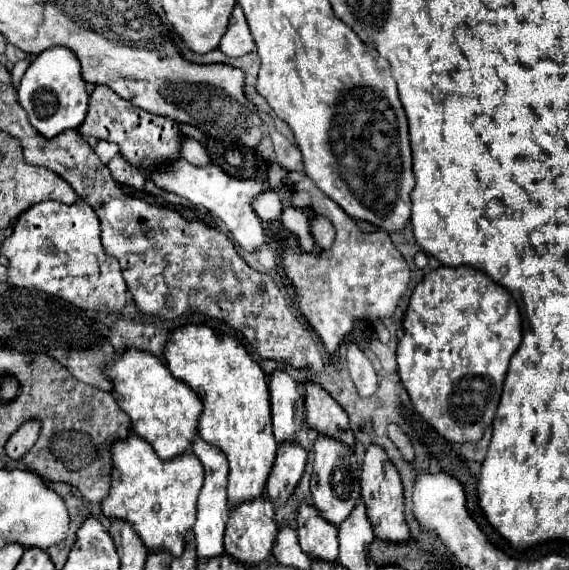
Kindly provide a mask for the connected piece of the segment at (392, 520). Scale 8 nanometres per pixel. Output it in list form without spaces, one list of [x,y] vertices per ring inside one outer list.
[[[369,446],[363,460],[361,474],[361,500],[367,508],[367,518],[373,526],[373,534],[385,542],[409,542],[409,526],[403,516],[403,486],[395,466],[389,462],[381,446]]]

